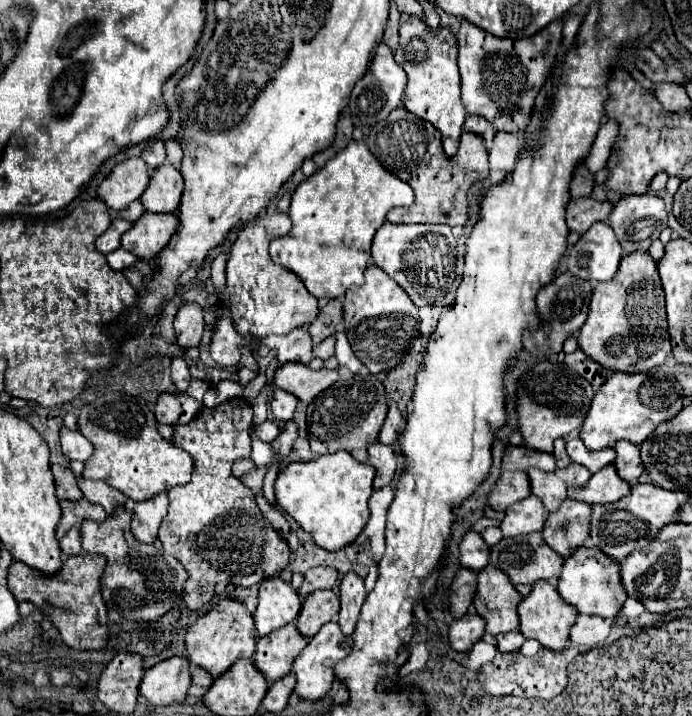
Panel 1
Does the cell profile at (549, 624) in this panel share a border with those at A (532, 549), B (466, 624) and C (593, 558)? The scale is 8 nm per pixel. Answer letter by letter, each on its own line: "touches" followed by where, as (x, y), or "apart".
A: touches (545, 580)
B: apart
C: touches (566, 601)

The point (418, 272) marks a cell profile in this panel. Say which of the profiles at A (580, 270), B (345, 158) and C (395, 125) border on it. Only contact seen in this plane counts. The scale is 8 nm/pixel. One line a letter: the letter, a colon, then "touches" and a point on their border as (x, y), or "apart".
A: apart
B: touches (373, 238)
C: touches (418, 223)

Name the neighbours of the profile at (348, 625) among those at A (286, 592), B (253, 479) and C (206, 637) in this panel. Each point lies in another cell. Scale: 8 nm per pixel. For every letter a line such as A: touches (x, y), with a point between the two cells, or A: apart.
A: apart
B: apart
C: apart

